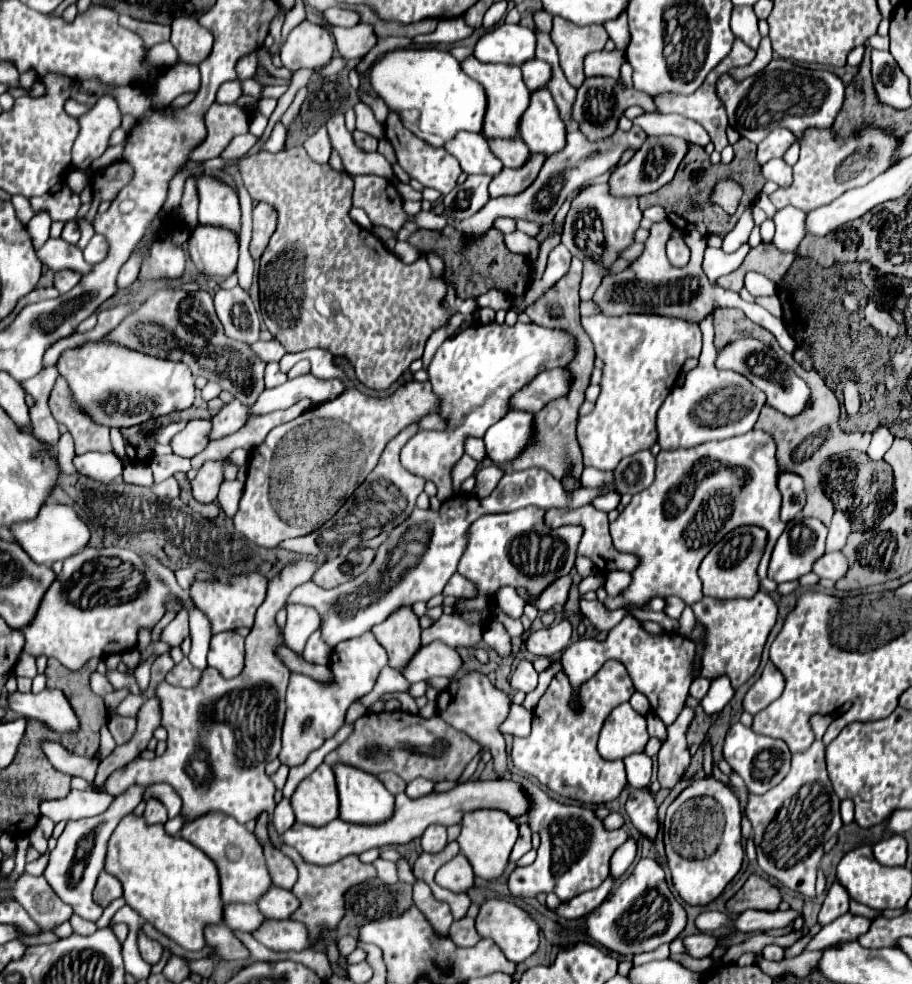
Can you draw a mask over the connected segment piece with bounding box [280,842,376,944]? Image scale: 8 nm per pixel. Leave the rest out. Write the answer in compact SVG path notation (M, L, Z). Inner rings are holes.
M284 842L280 846L280 850L286 856L290 856L298 868L298 880L292 888L292 894L300 900L300 908L294 912L294 916L290 916L290 920L298 920L298 922L306 924L306 930L310 932L310 942L316 944L322 940L322 930L334 930L338 926L338 922L342 920L346 890L350 886L376 878L376 868L374 868L374 864L362 864L358 860L358 856L346 856L346 858L338 860L338 864L330 864L330 866L314 866L314 864L304 862L302 856Z

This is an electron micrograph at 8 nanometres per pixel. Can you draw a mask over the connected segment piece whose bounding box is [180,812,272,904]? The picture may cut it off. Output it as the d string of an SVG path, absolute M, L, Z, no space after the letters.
M208 812L206 816L198 816L198 820L186 822L180 830L180 836L196 844L218 866L220 896L224 904L256 902L270 888L272 880L266 870L260 842L252 832L246 830L244 824L238 824L238 820L234 820L232 816L226 816L222 812Z

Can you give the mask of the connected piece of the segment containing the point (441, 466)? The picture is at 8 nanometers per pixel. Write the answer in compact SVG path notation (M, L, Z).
M474 324L458 336L446 338L428 364L434 394L442 402L448 428L442 432L420 430L402 452L400 462L408 472L432 480L438 488L438 500L452 496L452 468L464 454L466 436L482 436L494 422L508 412L508 400L536 374L552 368L564 368L574 358L574 338L560 330L548 330L536 324Z

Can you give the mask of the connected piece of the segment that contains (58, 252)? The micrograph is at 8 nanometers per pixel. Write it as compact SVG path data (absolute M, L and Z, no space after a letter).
M48 238L46 244L36 254L42 260L42 264L52 268L54 272L64 270L64 268L76 270L76 272L82 272L82 274L90 272L90 264L84 262L82 250L76 248L74 244L68 244L62 238Z

